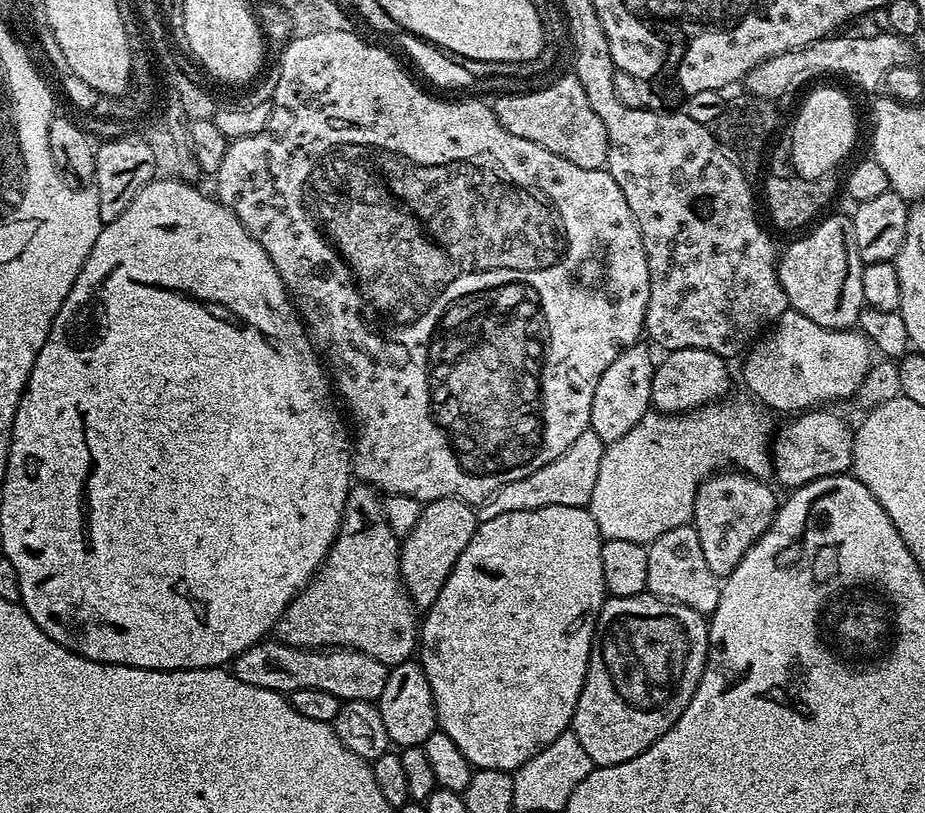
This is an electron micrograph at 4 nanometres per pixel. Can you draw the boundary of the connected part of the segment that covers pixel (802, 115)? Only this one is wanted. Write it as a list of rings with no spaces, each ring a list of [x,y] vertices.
[[[816,88],[808,97],[804,100],[804,105],[796,112],[796,121],[792,124],[792,168],[791,171],[795,175],[801,176],[802,178],[818,178],[819,176],[826,176],[835,173],[836,167],[847,158],[852,152],[852,147],[856,144],[856,108],[852,105],[852,100],[844,92],[839,92],[836,88]]]

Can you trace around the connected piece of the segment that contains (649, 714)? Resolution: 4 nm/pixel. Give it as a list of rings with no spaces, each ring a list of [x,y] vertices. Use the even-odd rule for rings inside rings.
[[[641,594],[638,596],[613,596],[605,599],[604,607],[600,610],[602,628],[606,628],[606,660],[608,666],[616,678],[616,684],[620,692],[630,700],[630,704],[636,710],[622,712],[624,718],[632,720],[612,720],[612,724],[634,724],[634,726],[604,726],[598,722],[598,716],[592,716],[592,712],[584,710],[584,702],[578,702],[578,706],[572,715],[570,730],[582,742],[582,750],[590,754],[593,765],[614,766],[618,762],[630,762],[630,758],[638,758],[642,750],[646,750],[686,710],[690,698],[694,698],[694,690],[704,673],[704,663],[708,661],[708,620],[701,613],[690,610],[681,604],[673,604],[671,600],[662,600],[659,596]]]

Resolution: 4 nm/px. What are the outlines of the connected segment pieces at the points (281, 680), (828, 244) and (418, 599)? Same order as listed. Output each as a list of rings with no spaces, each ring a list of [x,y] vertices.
[[[265,638],[238,653],[231,661],[230,668],[242,682],[281,694],[290,694],[294,690],[326,690],[326,694],[334,694],[342,702],[376,702],[386,686],[389,665],[353,648],[295,648],[275,638]]]
[[[844,215],[823,220],[811,229],[813,232],[809,236],[794,241],[785,252],[783,249],[779,253],[780,285],[784,288],[791,311],[806,314],[810,322],[818,322],[818,326],[823,328],[852,330],[857,327],[860,311],[866,308],[862,290],[864,264],[854,242],[851,219]]]
[[[442,498],[427,501],[421,507],[418,522],[414,522],[414,530],[403,537],[400,545],[400,578],[417,609],[427,610],[434,598],[438,598],[450,570],[454,570],[454,562],[458,562],[462,550],[466,550],[466,542],[474,538],[476,525],[473,505],[464,500]]]

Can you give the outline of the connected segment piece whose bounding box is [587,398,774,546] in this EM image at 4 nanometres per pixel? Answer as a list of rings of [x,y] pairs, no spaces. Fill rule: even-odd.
[[[730,399],[704,404],[677,415],[650,410],[642,422],[605,447],[602,466],[598,466],[598,478],[594,482],[594,494],[590,494],[587,507],[604,540],[625,540],[647,546],[666,534],[666,530],[689,523],[692,520],[697,484],[708,479],[712,473],[727,469],[729,465],[757,478],[769,475],[772,464],[770,437],[774,432],[774,424],[772,426],[768,421],[769,413],[755,403],[752,405],[744,400]]]

